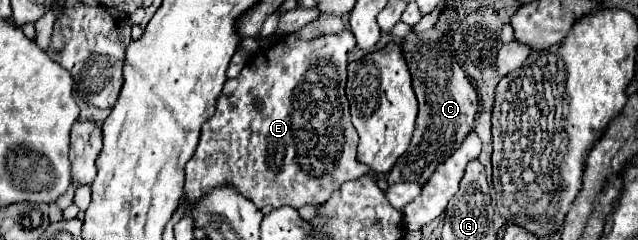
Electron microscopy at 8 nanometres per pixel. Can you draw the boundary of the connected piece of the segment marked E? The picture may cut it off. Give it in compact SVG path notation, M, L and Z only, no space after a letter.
M343 31L337 35L321 35L317 39L311 41L301 41L295 35L287 35L283 39L279 39L273 47L259 51L257 55L253 55L249 59L249 63L243 67L243 71L239 73L237 79L229 79L217 99L217 109L213 113L213 117L209 121L203 123L203 131L199 137L199 145L193 153L193 157L187 163L187 171L185 171L185 195L189 201L195 201L203 195L203 191L211 189L225 183L233 183L245 197L249 197L259 209L263 209L265 205L271 207L283 207L283 205L291 205L295 209L307 205L307 203L325 203L333 191L337 191L337 187L341 187L345 181L351 179L359 179L367 173L371 173L371 169L357 161L357 143L359 143L359 135L355 133L355 127L351 123L351 111L349 111L349 101L345 97L345 81L347 81L347 55L355 49L355 37L351 31Z

